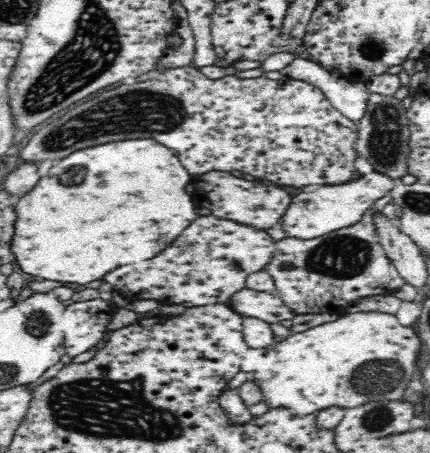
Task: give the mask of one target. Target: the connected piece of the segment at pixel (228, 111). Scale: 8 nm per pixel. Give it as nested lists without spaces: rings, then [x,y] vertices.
[[[192,64],[164,69],[160,77],[153,76],[146,81],[121,84],[84,104],[78,104],[76,108],[70,108],[64,116],[36,132],[18,154],[23,162],[40,162],[48,158],[62,160],[80,148],[126,138],[156,139],[178,154],[180,162],[192,176],[210,170],[239,175],[248,173],[256,179],[265,178],[273,184],[296,188],[309,184],[342,184],[359,177],[354,167],[357,123],[338,112],[319,88],[285,75],[279,80],[264,76],[242,80],[234,75],[214,80],[203,75]]]

